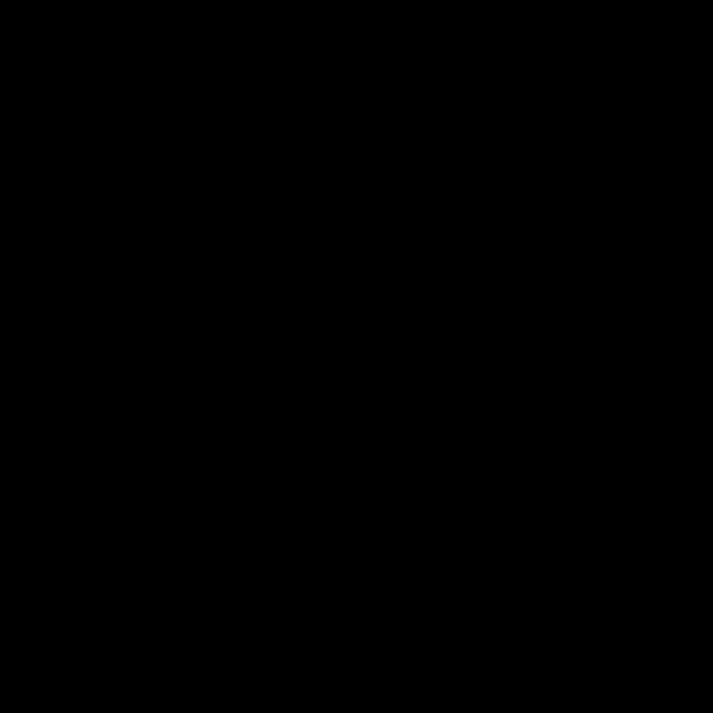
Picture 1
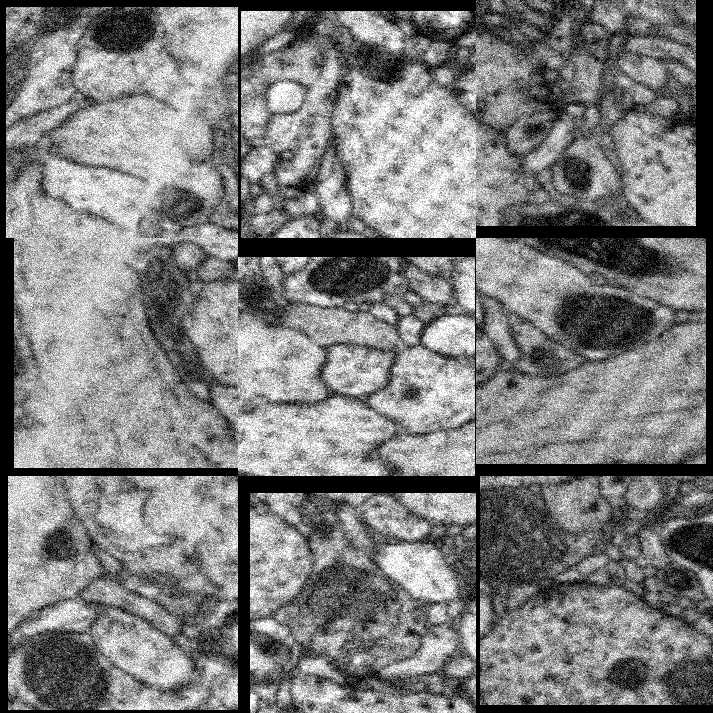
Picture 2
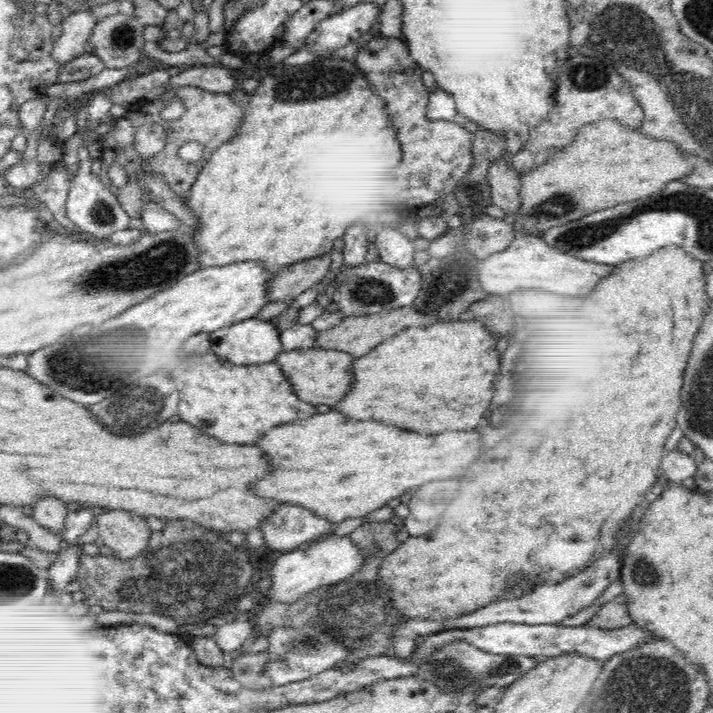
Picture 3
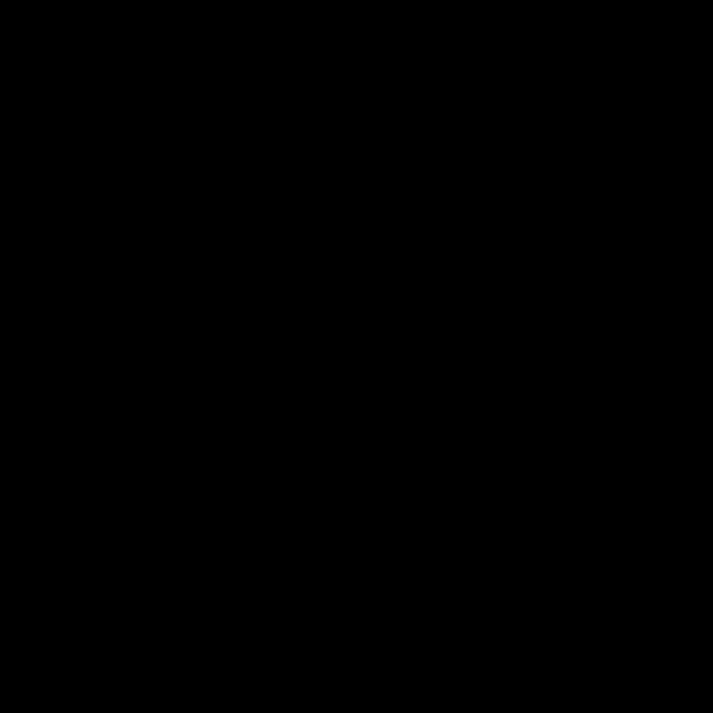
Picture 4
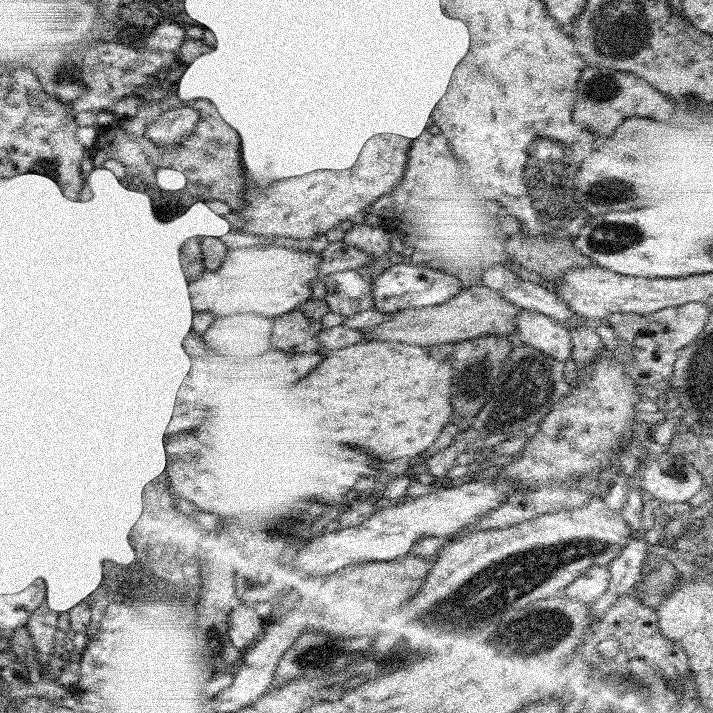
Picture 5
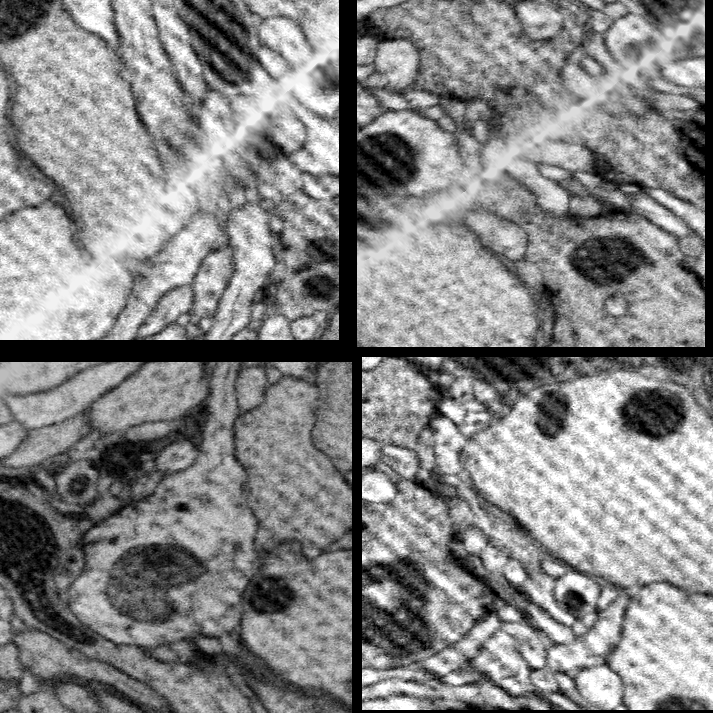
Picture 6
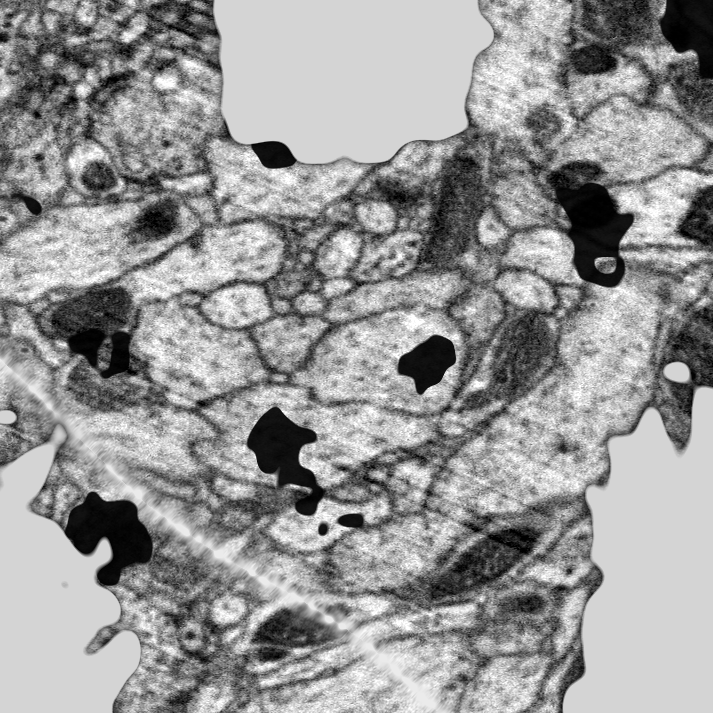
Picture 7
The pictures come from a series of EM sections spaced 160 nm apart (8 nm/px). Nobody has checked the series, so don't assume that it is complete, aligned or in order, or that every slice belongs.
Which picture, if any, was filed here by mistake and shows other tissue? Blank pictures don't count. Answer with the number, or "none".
6

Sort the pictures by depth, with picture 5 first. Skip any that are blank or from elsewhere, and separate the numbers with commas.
5, 7, 3, 2

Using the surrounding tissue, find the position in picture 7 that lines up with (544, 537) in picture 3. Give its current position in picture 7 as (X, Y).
(516, 514)

